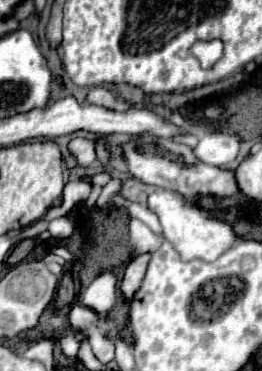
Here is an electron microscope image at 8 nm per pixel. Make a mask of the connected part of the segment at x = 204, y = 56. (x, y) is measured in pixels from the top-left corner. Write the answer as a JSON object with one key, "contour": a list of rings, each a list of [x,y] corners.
{"contour":[[[220,40],[196,42],[192,46],[192,54],[200,60],[202,68],[212,68],[220,60],[220,56],[222,56],[222,42]]]}

